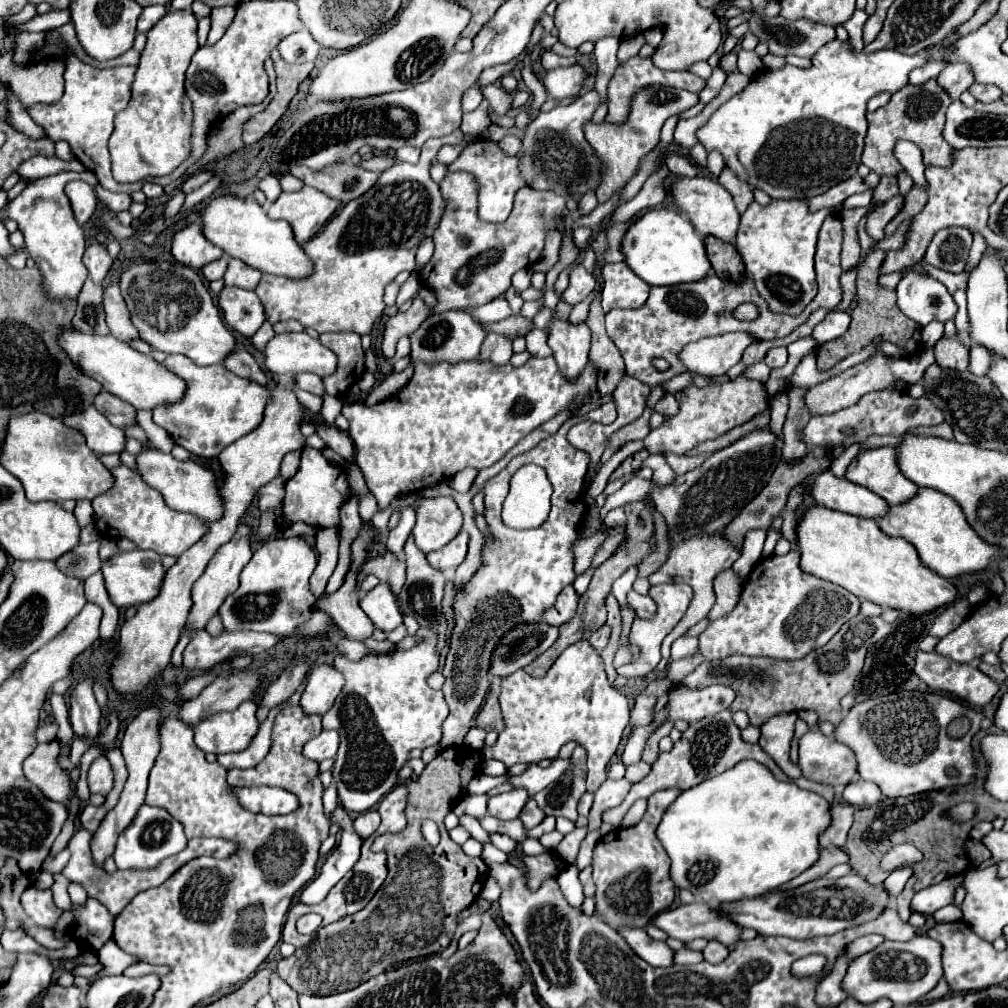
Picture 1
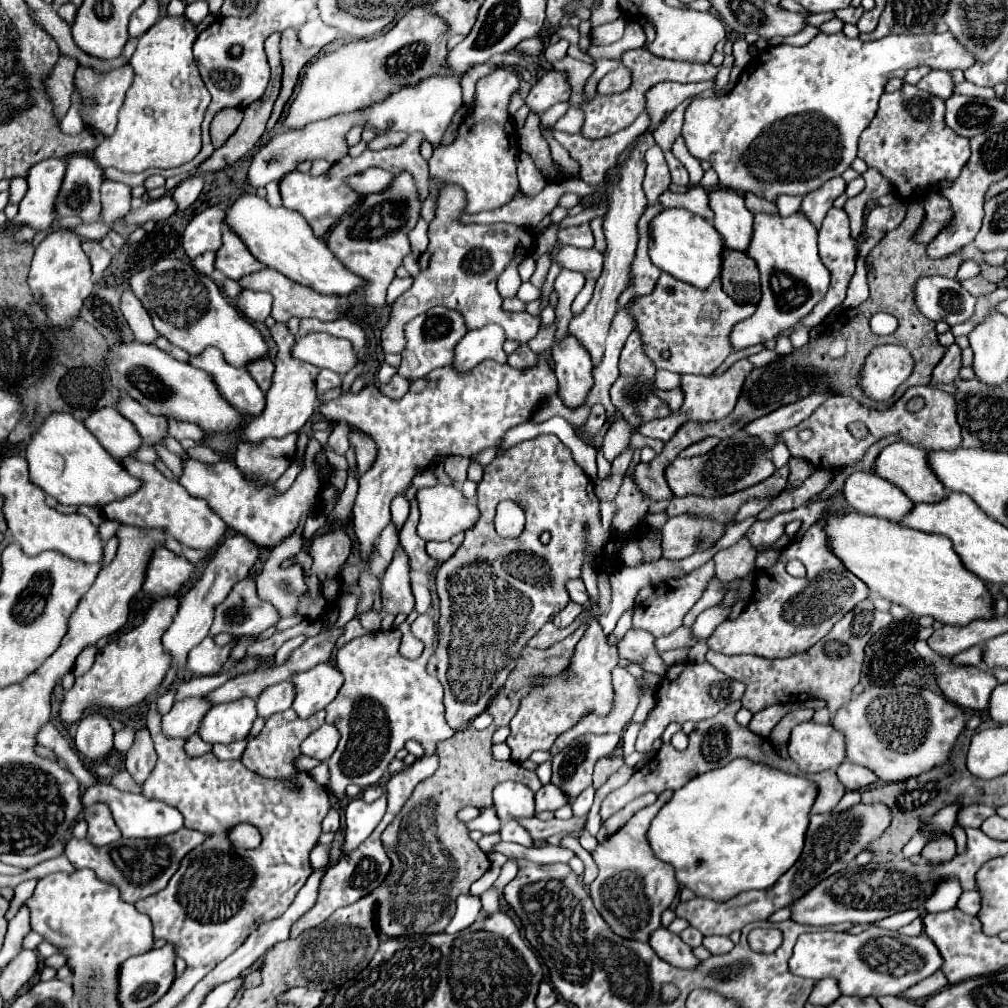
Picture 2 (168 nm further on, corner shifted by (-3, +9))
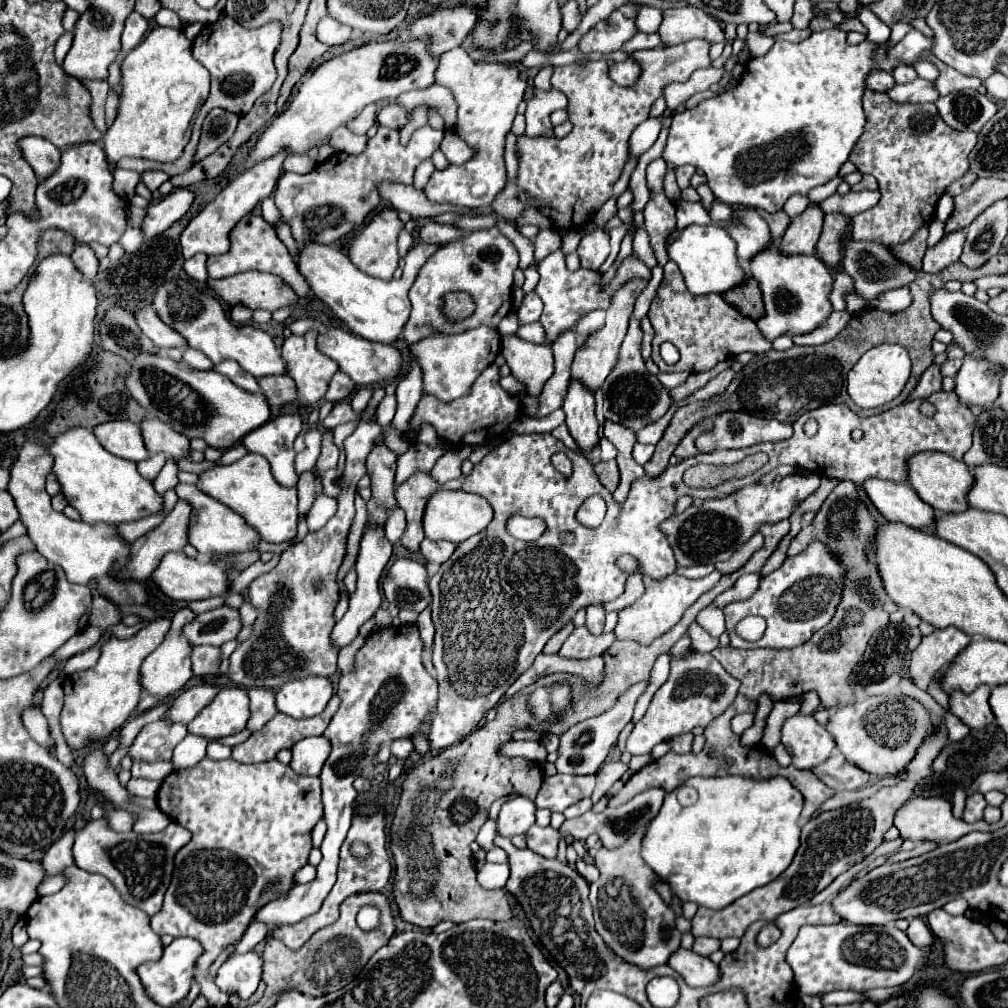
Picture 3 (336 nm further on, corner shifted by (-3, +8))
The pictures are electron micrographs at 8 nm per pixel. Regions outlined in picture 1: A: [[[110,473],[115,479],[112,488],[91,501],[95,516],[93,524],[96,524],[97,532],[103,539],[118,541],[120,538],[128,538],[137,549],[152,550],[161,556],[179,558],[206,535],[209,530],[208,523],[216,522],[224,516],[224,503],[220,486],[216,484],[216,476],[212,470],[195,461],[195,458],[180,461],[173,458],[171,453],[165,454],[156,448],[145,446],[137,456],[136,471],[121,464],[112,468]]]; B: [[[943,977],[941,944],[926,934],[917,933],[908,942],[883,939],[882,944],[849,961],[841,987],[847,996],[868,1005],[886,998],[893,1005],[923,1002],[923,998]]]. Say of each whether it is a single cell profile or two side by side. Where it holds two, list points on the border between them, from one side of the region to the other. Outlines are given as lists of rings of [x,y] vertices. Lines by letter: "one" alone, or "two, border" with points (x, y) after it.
A: two, border (136, 470), (170, 507), (192, 512), (207, 523)
B: one

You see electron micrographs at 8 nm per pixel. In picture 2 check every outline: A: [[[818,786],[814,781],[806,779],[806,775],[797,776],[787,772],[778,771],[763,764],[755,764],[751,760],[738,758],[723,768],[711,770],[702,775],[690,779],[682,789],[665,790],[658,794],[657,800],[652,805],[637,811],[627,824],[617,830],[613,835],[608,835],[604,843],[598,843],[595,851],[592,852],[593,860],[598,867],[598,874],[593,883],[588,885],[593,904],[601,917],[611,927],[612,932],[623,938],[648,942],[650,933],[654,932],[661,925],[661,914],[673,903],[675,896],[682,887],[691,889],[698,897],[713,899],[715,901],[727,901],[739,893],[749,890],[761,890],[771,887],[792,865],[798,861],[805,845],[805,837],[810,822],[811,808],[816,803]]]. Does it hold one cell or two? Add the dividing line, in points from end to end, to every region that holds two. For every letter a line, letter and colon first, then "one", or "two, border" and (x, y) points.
A: two, border (674, 791), (650, 822), (646, 838), (654, 854), (674, 868), (676, 880), (681, 887)

